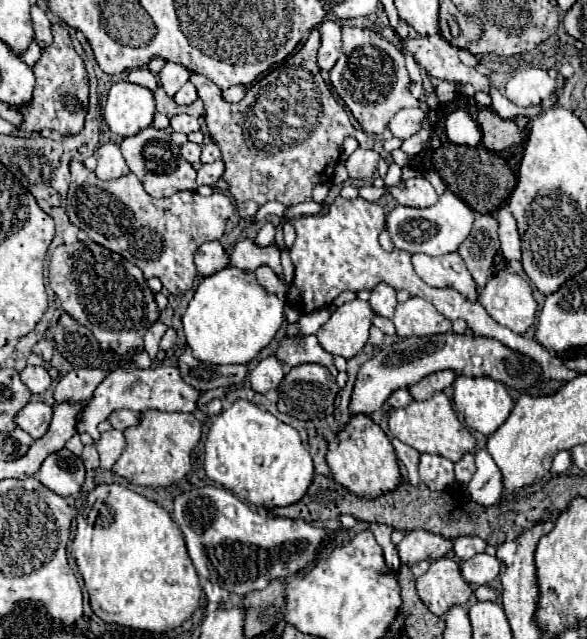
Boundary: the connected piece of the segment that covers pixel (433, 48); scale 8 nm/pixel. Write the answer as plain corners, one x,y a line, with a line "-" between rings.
371,23
371,25
367,25
367,29
375,29
375,33
381,33
381,35
383,35
387,41
391,41
403,55
405,55
405,53
411,53
411,55
415,57
415,61
417,61
429,75
433,75
433,77
437,77
437,79
441,79
441,81
447,79
447,81
451,81
451,83
471,83
477,91
483,91
483,93
489,95
493,81
491,81
487,75
477,73
473,67
463,65
461,59
459,59
459,55
457,55
459,49
457,49
457,47
451,47
441,35
435,35
435,37
417,37
417,39
407,37
407,39
403,39
403,37
399,37
397,31
395,31
393,27
389,27
389,25

